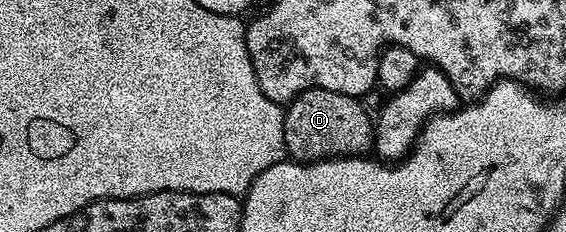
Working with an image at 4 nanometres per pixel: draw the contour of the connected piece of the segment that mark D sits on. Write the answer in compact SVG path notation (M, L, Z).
M310 88L290 101L284 112L284 142L289 159L313 162L336 156L361 156L374 146L374 120L366 113L361 99L323 88Z

